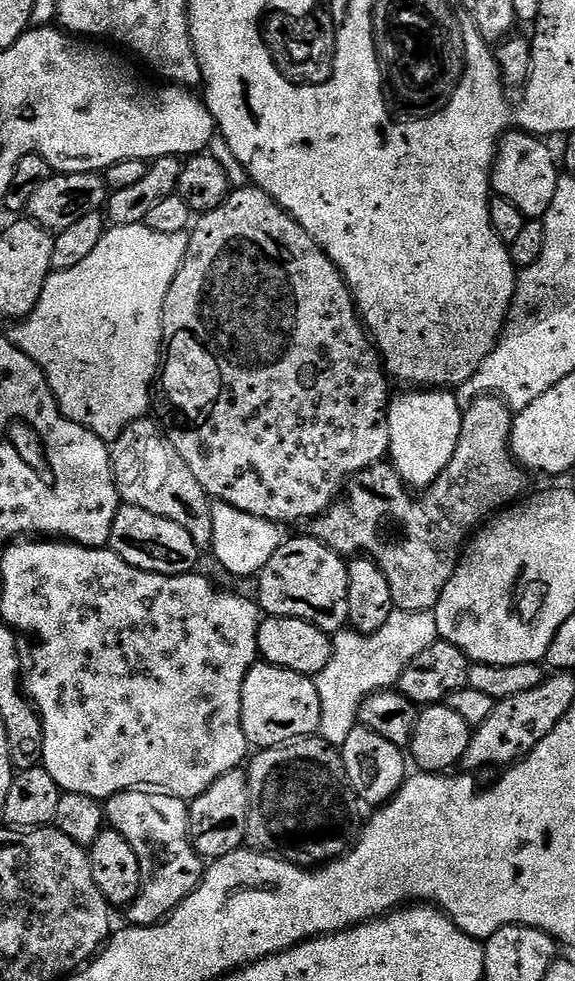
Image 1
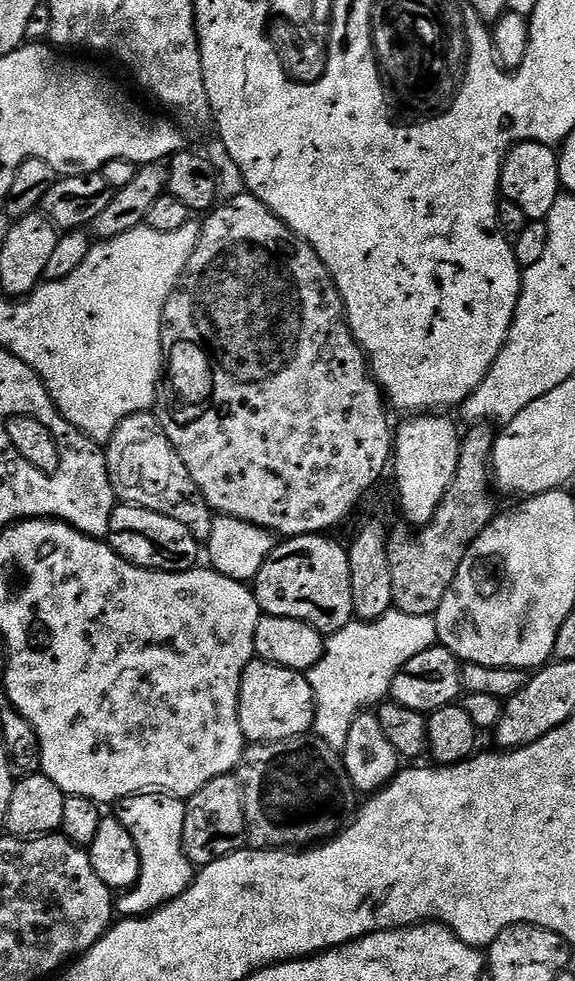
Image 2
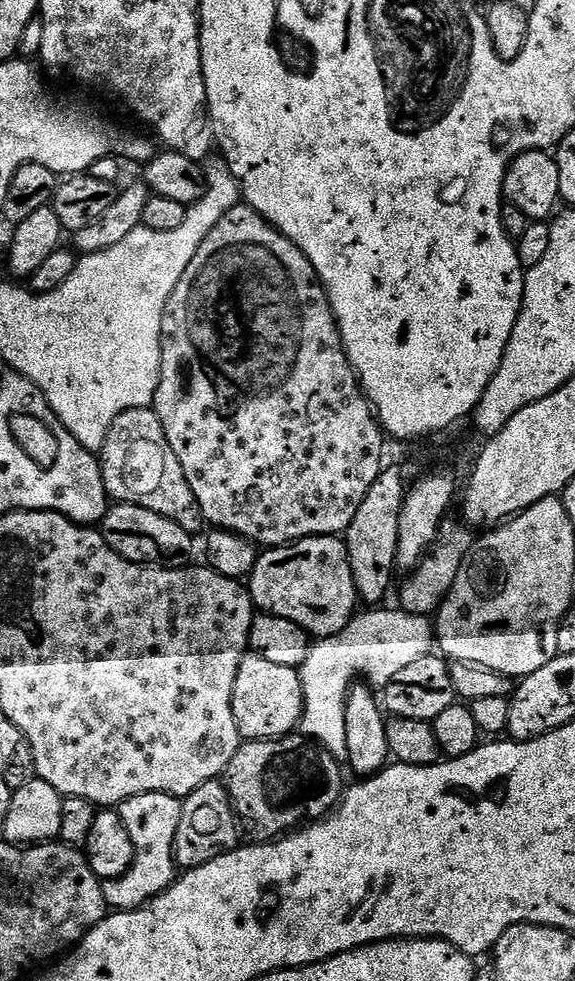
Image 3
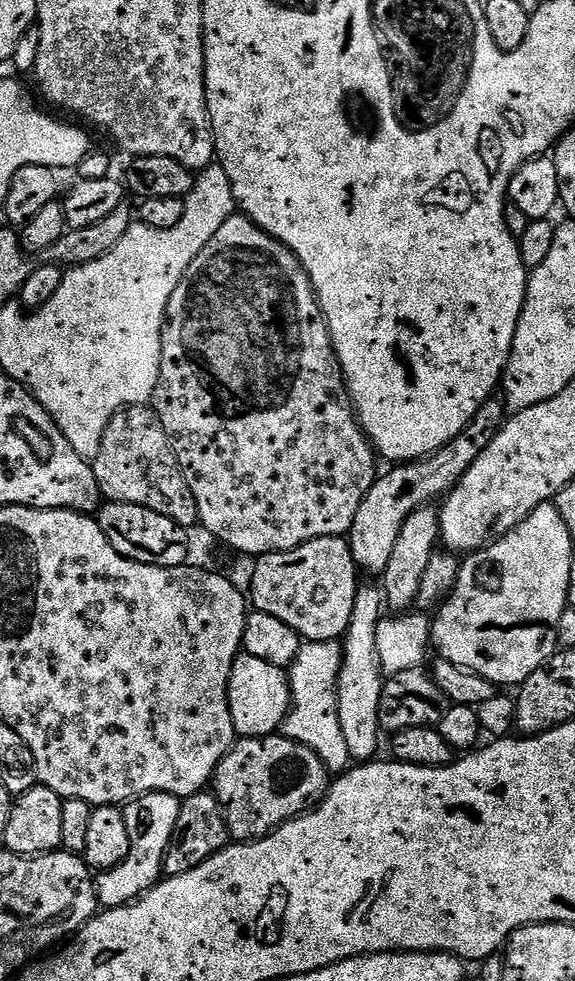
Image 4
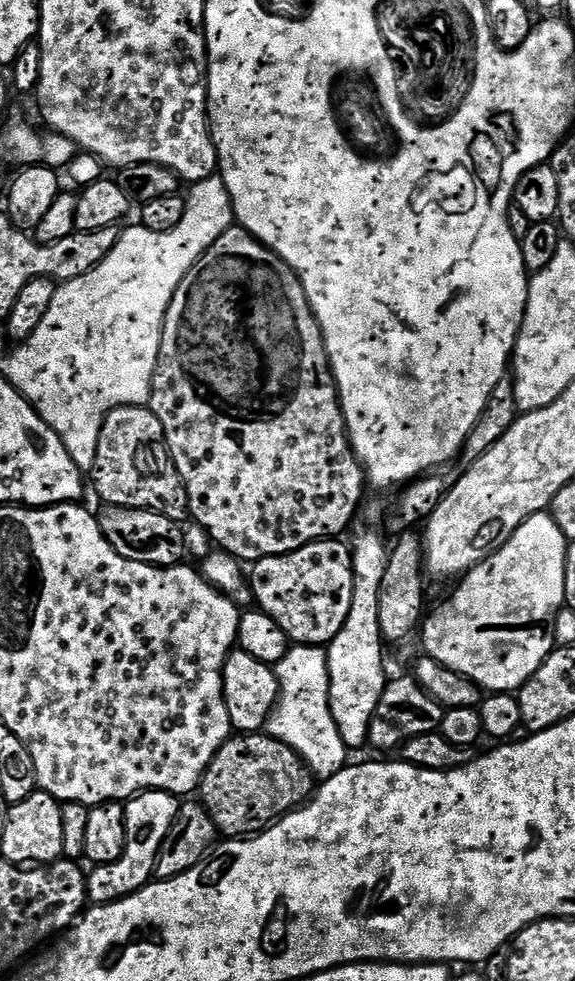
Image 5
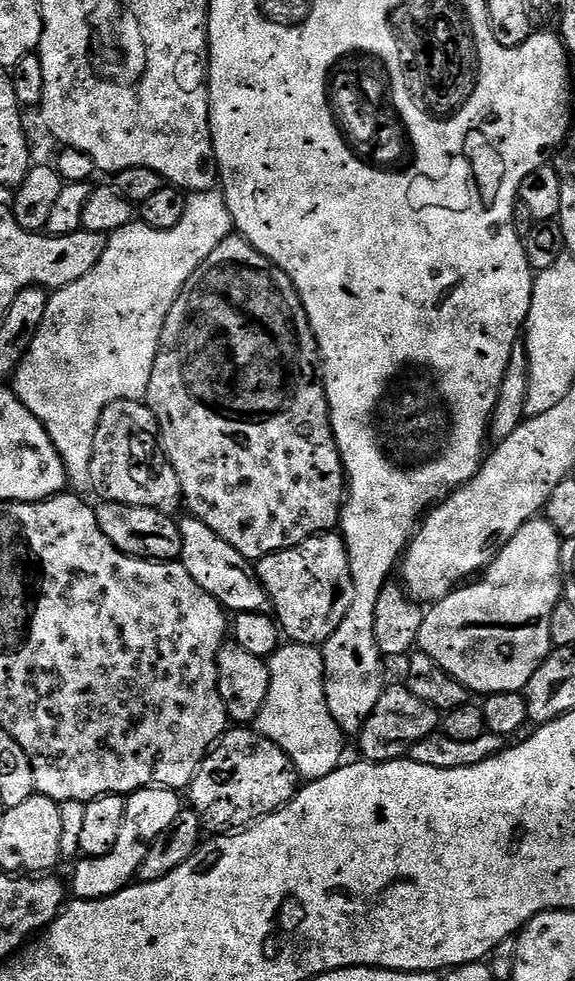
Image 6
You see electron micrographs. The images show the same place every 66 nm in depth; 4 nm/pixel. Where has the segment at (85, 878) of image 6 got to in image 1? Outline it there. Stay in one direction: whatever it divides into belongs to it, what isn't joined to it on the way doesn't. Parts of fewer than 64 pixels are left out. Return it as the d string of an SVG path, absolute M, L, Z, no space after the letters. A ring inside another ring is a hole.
M131 788L128 792L114 794L104 804L104 815L111 831L122 834L134 854L138 854L138 866L140 867L140 893L134 902L126 909L129 925L145 928L151 924L158 924L166 919L175 908L186 899L194 889L200 885L204 878L205 861L192 849L192 839L188 837L188 810L189 805L185 801L172 796L169 792L157 792L155 790L141 790Z

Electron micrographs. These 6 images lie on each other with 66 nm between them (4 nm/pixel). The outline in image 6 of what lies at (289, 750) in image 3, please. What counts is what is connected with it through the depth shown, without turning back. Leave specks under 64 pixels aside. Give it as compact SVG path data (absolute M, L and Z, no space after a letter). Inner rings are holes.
M232 726L228 731L212 745L212 751L204 757L204 761L198 766L198 770L194 774L194 778L188 783L186 795L190 803L191 811L198 814L203 831L208 834L235 834L260 820L263 816L269 816L271 812L276 812L282 806L286 806L292 799L295 798L298 789L301 787L302 781L299 774L296 772L295 766L288 755L283 752L280 747L274 742L267 740L265 736L261 736L259 732L248 726Z

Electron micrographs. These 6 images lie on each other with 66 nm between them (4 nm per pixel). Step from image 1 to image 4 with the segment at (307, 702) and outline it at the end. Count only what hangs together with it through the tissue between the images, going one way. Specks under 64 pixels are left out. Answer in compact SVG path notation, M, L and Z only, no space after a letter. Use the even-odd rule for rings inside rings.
M247 654L236 657L228 683L230 718L240 738L275 736L292 710L292 681L285 669Z

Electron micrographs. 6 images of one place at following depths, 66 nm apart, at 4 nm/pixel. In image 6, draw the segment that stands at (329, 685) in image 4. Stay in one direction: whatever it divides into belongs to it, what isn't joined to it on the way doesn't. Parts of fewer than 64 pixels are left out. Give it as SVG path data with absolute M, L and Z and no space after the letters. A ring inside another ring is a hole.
M285 643L276 649L273 656L267 657L268 693L264 695L264 705L260 707L254 721L255 731L277 744L292 760L301 781L307 782L326 778L336 768L341 767L340 755L344 752L346 734L336 725L326 706L324 693L324 654L319 647L311 644Z

